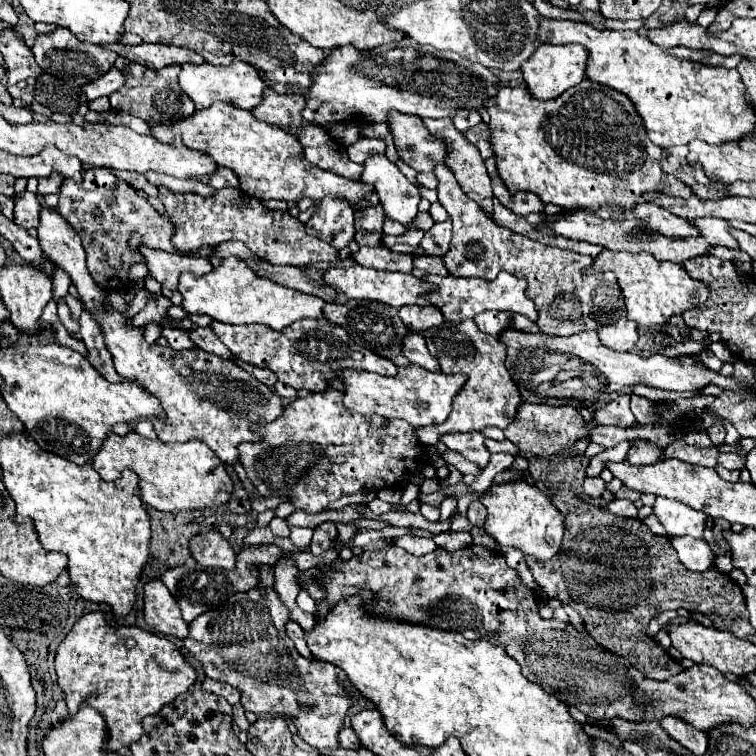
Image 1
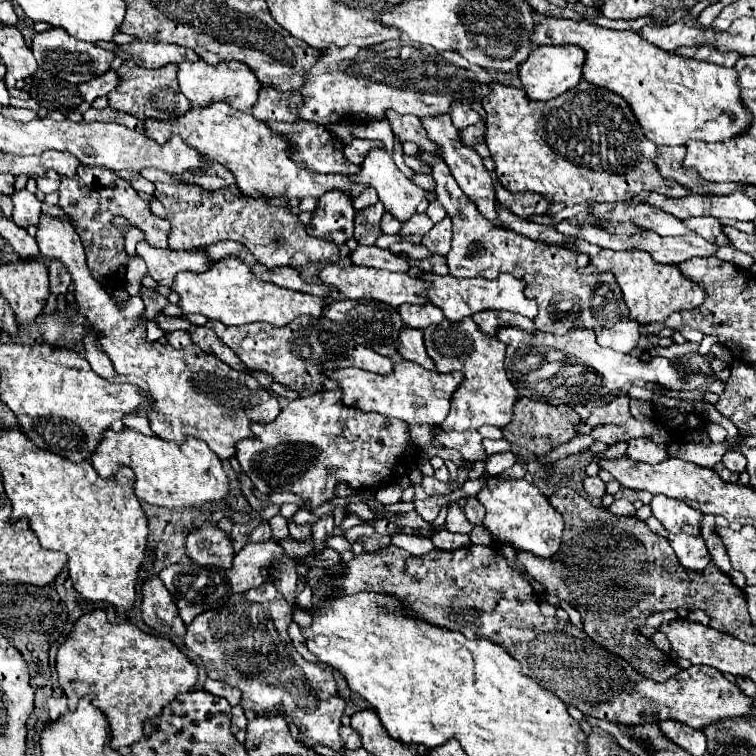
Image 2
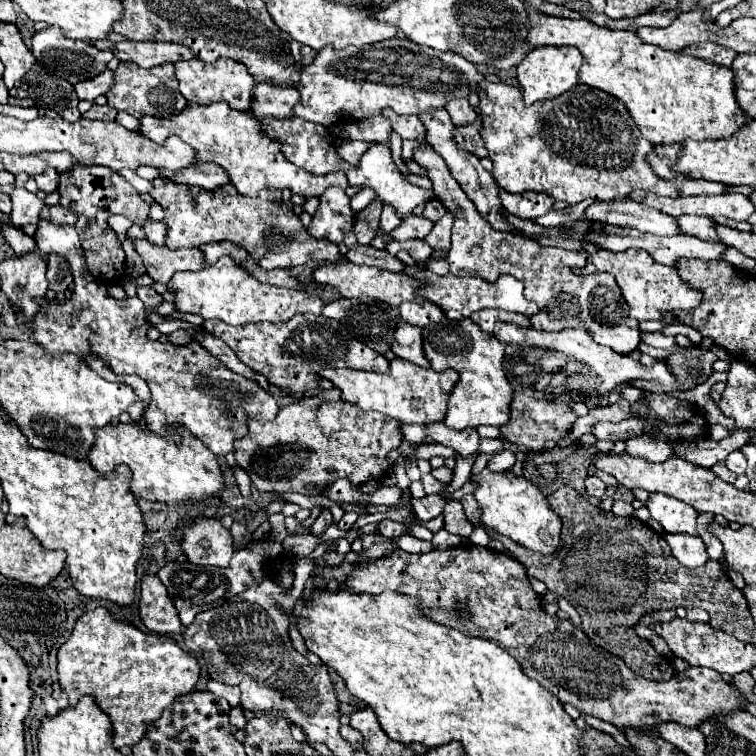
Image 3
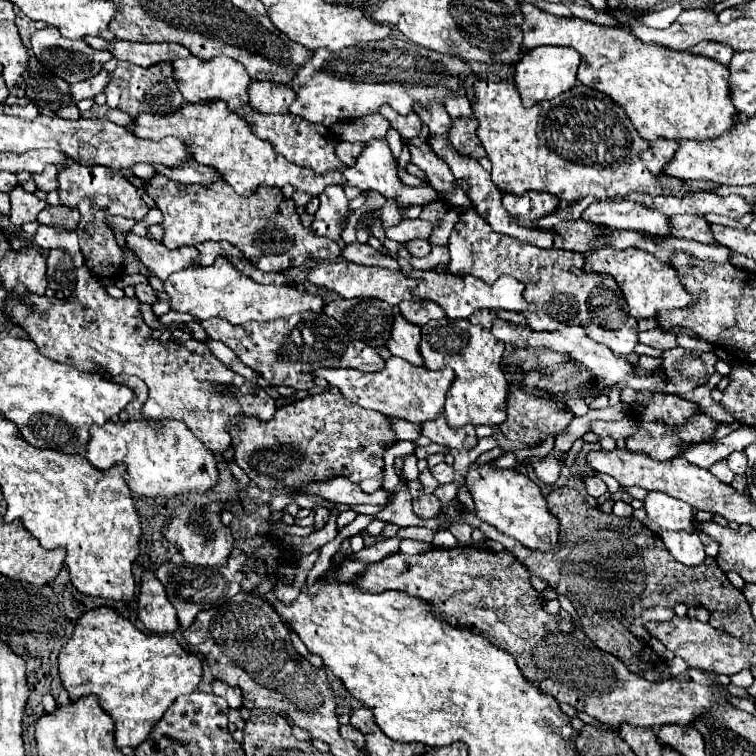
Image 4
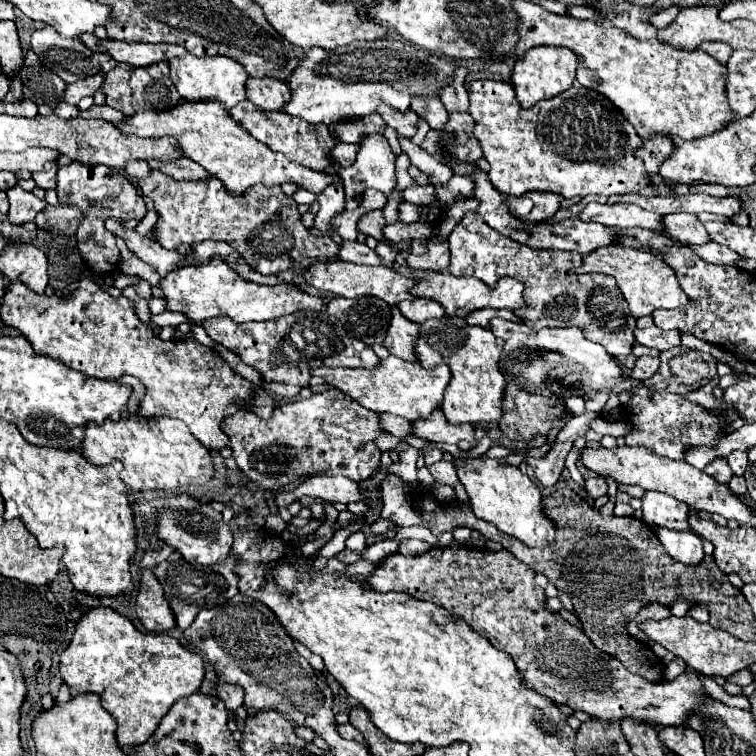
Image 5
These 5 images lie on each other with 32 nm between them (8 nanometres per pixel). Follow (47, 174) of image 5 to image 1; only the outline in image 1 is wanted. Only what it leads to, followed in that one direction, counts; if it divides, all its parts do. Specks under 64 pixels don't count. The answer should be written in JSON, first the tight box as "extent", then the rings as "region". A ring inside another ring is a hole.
{"extent":[38,174,64,196],"region":[[[52,174],[52,176],[48,176],[48,178],[40,178],[40,180],[38,180],[38,194],[40,194],[40,196],[58,194],[62,180],[64,180],[64,178],[62,178],[60,174]]]}

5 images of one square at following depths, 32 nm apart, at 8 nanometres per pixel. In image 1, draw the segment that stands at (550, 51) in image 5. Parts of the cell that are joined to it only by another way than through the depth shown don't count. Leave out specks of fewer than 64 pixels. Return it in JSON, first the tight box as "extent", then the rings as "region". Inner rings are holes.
{"extent":[522,44,588,100],"region":[[[540,44],[536,52],[522,64],[524,80],[528,84],[528,92],[538,100],[552,100],[566,92],[568,88],[580,84],[584,76],[584,68],[588,66],[588,50],[580,44]]]}

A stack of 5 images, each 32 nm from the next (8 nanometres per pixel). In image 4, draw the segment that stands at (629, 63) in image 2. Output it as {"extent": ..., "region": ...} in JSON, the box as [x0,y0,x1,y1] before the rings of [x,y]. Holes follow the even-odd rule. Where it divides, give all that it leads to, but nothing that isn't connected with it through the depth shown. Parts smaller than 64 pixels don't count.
{"extent":[520,2,740,140],"region":[[[526,2],[520,6],[524,12],[522,44],[526,48],[544,44],[576,48],[582,56],[578,80],[616,100],[644,140],[706,140],[722,136],[740,122],[728,88],[730,72],[716,60],[646,44],[630,30],[598,26],[580,18],[558,18]]]}

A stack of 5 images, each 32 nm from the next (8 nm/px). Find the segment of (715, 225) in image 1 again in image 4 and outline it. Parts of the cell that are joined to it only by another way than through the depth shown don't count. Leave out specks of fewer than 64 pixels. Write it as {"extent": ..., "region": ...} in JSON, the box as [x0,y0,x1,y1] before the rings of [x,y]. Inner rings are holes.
{"extent":[672,214,712,242],"region":[[[692,214],[674,216],[672,220],[672,234],[678,238],[694,238],[700,242],[712,242],[712,230],[708,230],[708,220]]]}

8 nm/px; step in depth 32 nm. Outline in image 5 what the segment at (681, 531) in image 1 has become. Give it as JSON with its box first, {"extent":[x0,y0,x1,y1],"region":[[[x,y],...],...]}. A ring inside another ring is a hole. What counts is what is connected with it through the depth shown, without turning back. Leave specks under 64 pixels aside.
{"extent":[642,492,692,530],"region":[[[646,492],[642,498],[642,520],[670,530],[692,530],[688,524],[688,504],[660,492]]]}

